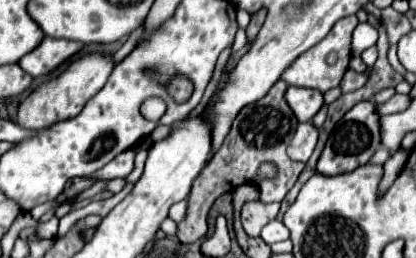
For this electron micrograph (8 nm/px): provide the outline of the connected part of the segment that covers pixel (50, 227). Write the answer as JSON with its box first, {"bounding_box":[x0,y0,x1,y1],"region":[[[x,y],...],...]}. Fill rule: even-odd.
{"bounding_box":[37,217,59,239],"region":[[[57,217],[46,222],[40,222],[40,226],[37,226],[37,237],[43,237],[43,239],[55,237],[57,235],[57,223],[59,223]]]}

